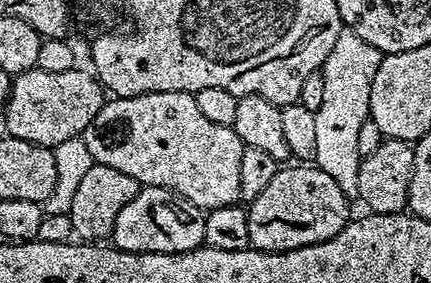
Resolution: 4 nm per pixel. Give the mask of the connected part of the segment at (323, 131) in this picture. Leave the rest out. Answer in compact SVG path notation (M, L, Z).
M344 28L320 71L324 80L324 100L314 114L316 116L316 156L314 162L321 170L328 172L328 176L332 176L332 180L336 180L336 184L340 184L340 188L351 200L358 198L358 169L364 157L358 151L356 140L360 137L360 124L367 122L370 116L370 85L376 76L376 68L380 68L383 57L384 55L376 48L372 48L372 44L368 44L368 40L360 40L357 30Z

